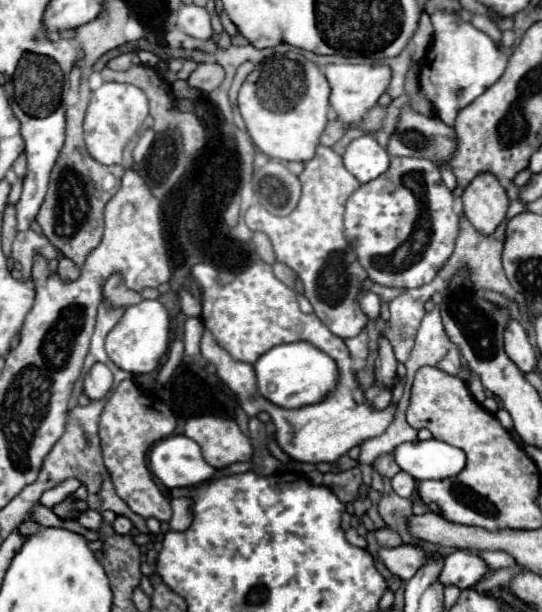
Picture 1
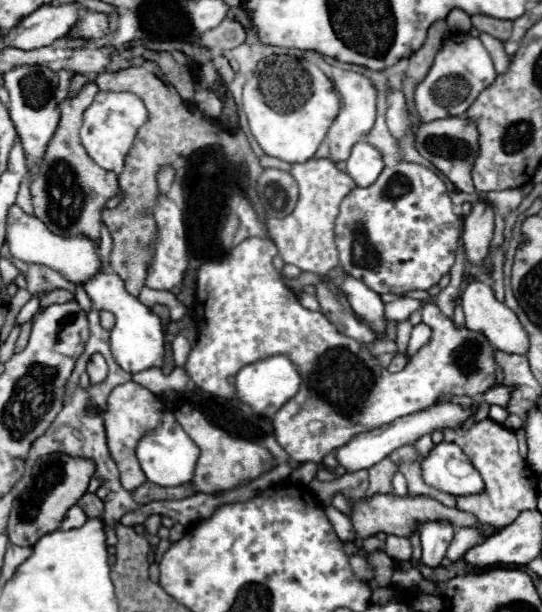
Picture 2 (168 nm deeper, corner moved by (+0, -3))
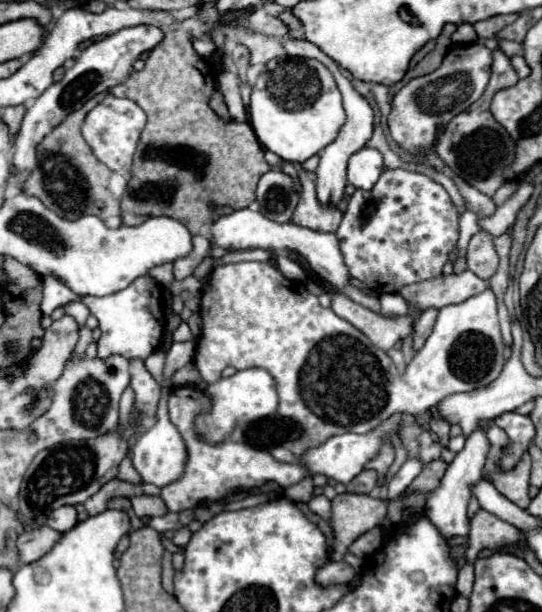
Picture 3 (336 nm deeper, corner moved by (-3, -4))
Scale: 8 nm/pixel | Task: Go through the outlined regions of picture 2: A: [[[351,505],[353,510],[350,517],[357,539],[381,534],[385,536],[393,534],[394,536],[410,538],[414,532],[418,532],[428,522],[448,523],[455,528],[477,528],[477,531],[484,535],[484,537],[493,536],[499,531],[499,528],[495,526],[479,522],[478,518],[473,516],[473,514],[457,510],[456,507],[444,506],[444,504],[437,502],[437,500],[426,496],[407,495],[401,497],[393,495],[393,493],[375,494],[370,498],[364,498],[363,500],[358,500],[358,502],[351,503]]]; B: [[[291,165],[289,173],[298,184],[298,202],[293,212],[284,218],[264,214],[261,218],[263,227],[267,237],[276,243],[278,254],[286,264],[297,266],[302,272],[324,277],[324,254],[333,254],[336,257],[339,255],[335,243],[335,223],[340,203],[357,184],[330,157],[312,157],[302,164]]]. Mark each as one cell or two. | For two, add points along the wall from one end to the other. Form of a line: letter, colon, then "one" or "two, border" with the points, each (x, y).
A: one
B: one

